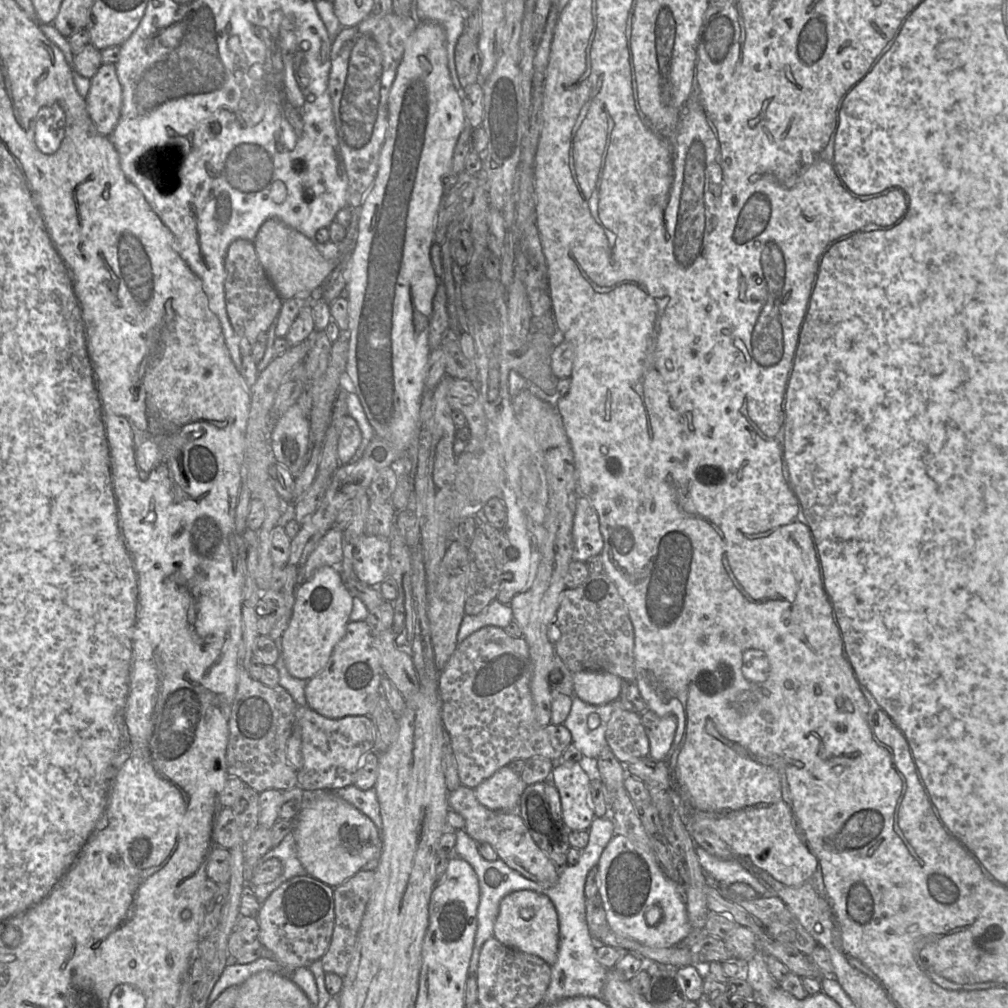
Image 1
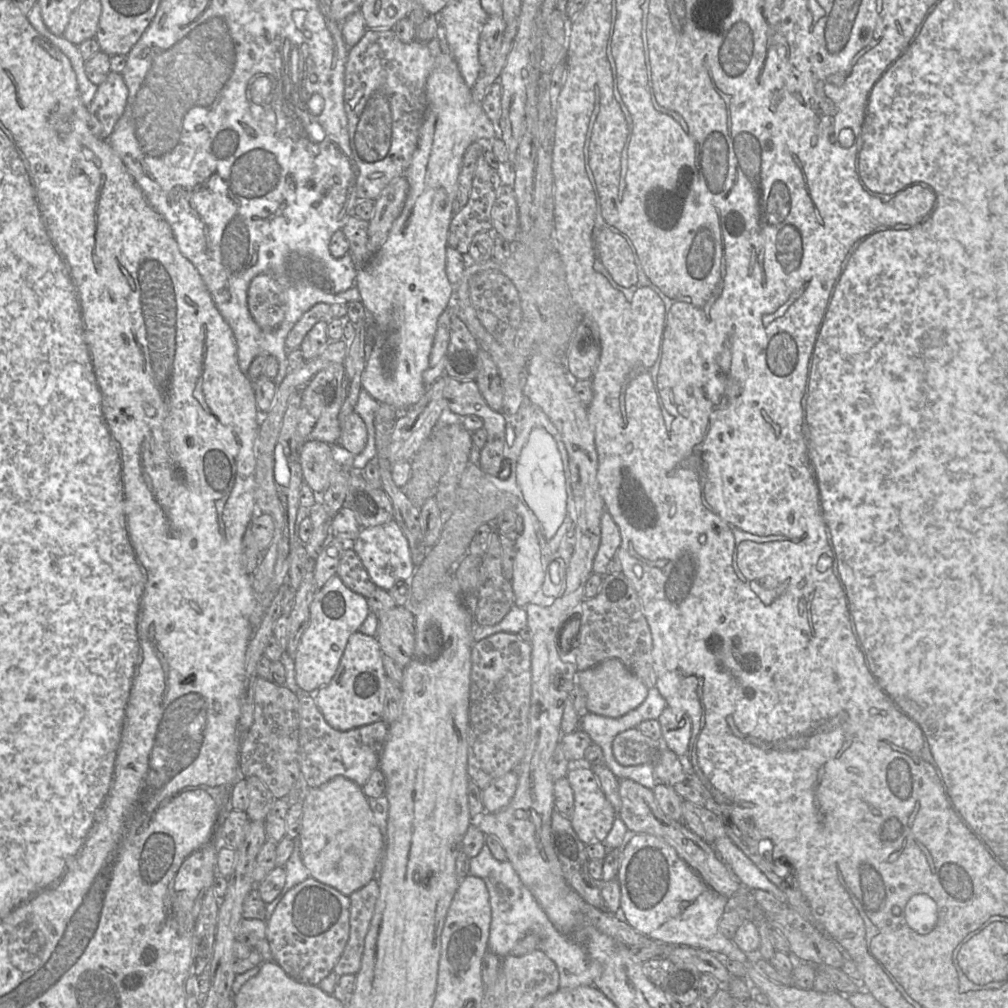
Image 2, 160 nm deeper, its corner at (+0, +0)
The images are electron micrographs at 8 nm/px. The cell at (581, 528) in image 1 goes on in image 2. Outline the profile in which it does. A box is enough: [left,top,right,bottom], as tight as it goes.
[593,512,621,575]

